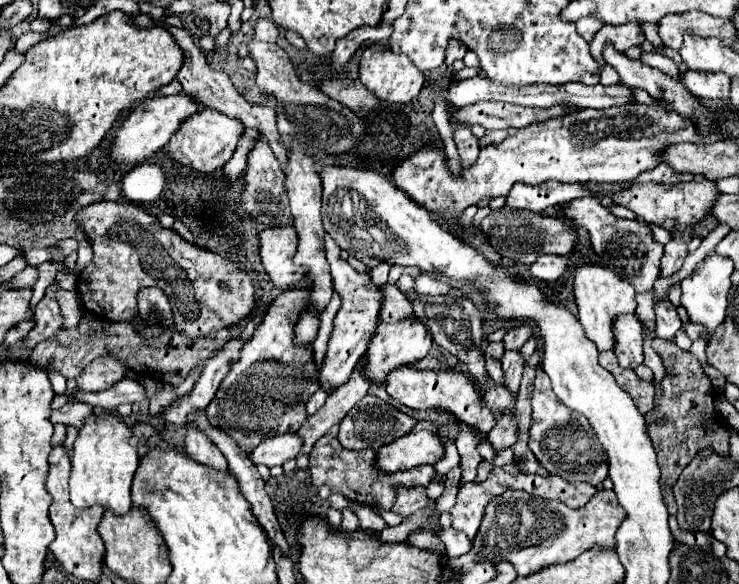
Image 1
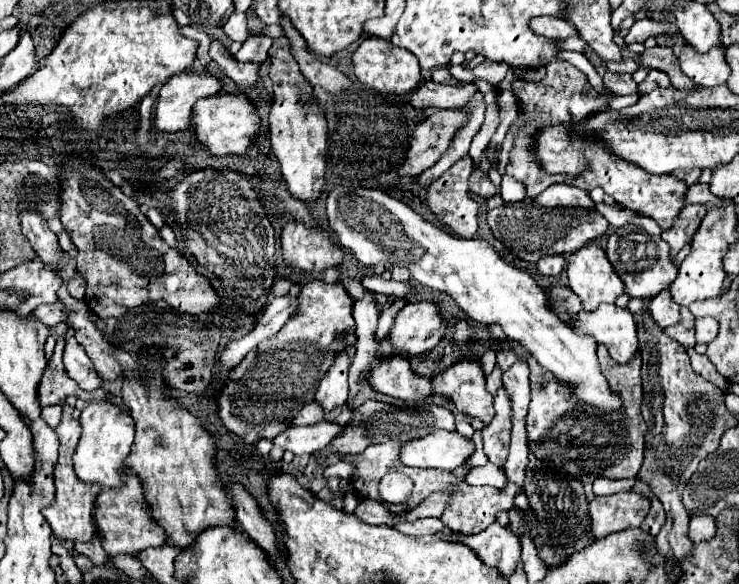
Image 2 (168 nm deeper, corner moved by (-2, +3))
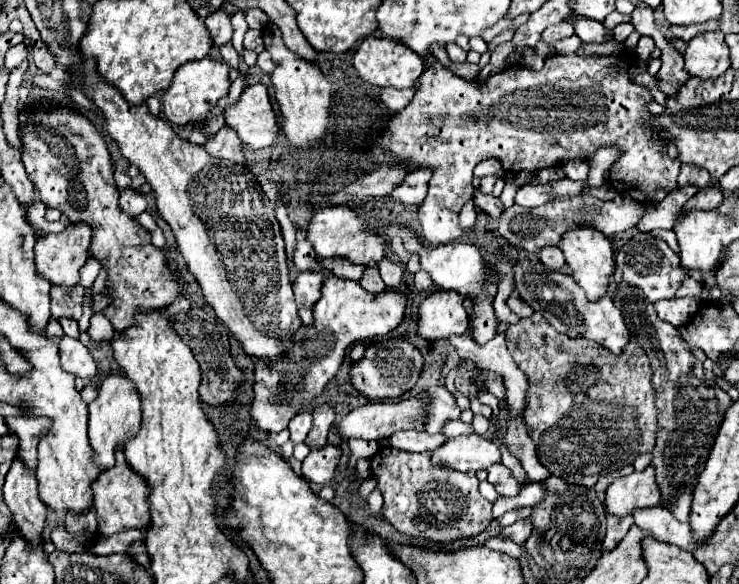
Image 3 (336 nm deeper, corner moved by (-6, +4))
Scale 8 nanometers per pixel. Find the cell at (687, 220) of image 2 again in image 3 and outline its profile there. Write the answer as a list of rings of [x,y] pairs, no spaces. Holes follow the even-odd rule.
[[[709,186],[707,190],[711,190],[711,192],[697,192],[697,196],[693,196],[691,200],[687,200],[687,204],[683,206],[683,210],[689,212],[689,210],[709,211],[714,209],[723,200],[723,194],[715,186]]]

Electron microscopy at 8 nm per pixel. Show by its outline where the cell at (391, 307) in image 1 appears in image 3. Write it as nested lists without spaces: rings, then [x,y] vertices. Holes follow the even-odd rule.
[[[299,240],[299,242],[297,242],[297,250],[295,250],[295,256],[293,256],[293,264],[297,266],[297,270],[323,272],[323,276],[327,276],[327,278],[335,276],[329,268],[325,268],[325,266],[319,262],[315,250],[311,248],[311,244],[307,244],[307,240]]]

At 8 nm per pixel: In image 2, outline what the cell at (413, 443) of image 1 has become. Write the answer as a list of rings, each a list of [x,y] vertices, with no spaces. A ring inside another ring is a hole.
[[[435,431],[427,437],[413,439],[401,447],[401,461],[409,467],[433,467],[451,471],[463,465],[475,451],[473,439],[457,431]]]

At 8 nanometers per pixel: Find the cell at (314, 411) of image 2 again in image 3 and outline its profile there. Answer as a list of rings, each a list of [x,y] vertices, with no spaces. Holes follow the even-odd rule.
[[[301,412],[301,414],[297,414],[297,416],[289,422],[291,440],[293,440],[295,444],[303,442],[303,440],[307,438],[311,426],[313,426],[313,416],[311,416],[311,412]]]

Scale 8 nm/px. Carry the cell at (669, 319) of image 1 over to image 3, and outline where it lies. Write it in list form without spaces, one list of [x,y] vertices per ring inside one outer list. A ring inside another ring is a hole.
[[[671,298],[671,300],[659,300],[655,302],[655,310],[661,320],[683,326],[691,320],[691,316],[697,312],[697,302],[693,298]]]

